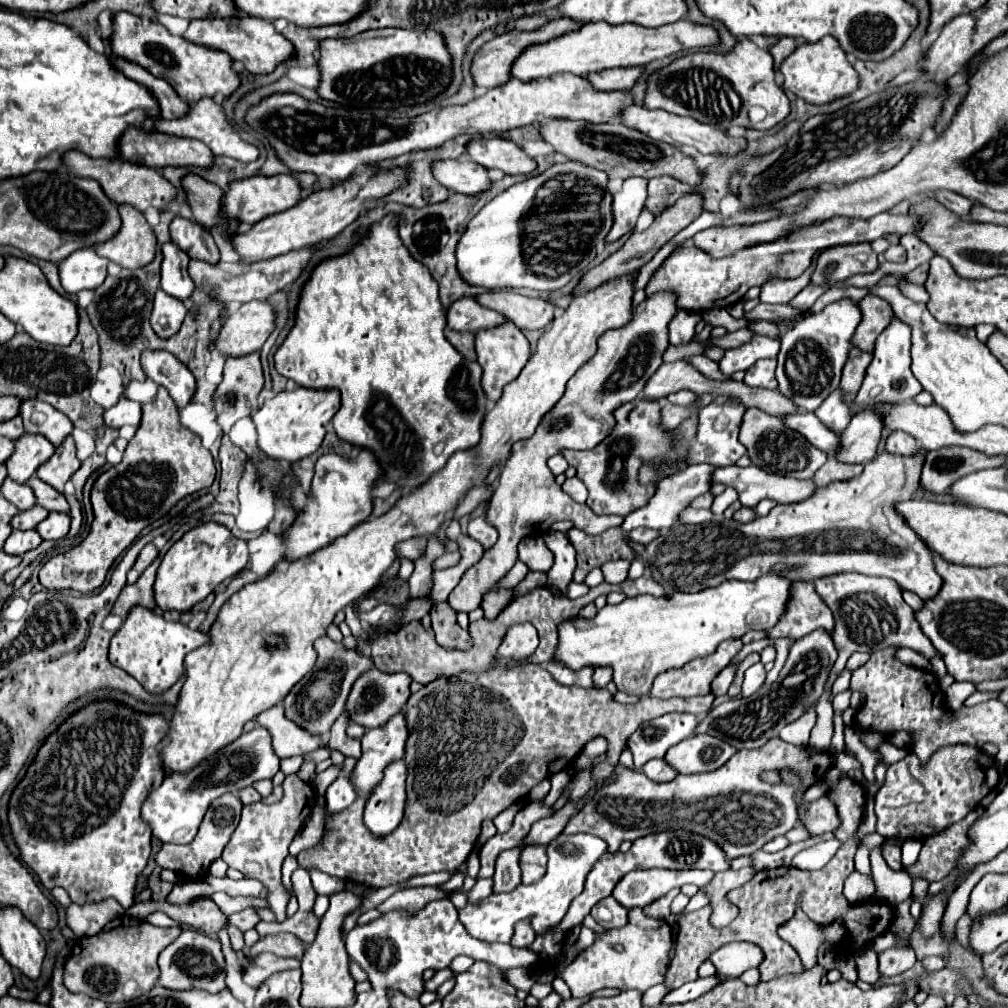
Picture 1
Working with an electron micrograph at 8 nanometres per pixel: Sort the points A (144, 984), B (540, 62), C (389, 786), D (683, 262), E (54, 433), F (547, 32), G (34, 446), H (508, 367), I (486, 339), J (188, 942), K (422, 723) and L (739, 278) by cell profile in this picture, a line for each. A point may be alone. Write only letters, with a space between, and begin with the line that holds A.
A
B
C
D L
E
F
G
H I
J
K

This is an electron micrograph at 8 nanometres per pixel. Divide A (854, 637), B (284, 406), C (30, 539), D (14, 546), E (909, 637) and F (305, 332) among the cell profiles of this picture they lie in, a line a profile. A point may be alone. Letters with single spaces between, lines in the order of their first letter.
A E
B
C D
F

